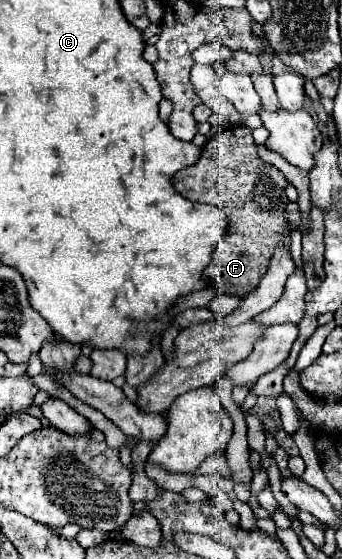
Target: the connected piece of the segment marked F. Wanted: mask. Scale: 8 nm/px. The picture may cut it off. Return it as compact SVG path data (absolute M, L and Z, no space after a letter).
M237 125L237 127L229 127L229 129L221 131L219 137L211 139L203 147L201 157L193 167L187 167L173 177L173 185L185 199L197 201L197 203L209 203L209 205L215 205L221 211L225 211L227 233L219 241L217 249L213 251L211 265L203 271L207 275L205 277L207 287L215 289L217 295L235 295L235 297L243 297L245 293L255 289L259 279L265 275L265 269L269 265L269 259L271 259L277 243L281 243L281 239L285 239L285 227L289 227L289 221L285 217L285 207L289 201L285 195L287 179L283 177L283 173L279 169L275 169L273 165L263 163L259 159L249 127Z

